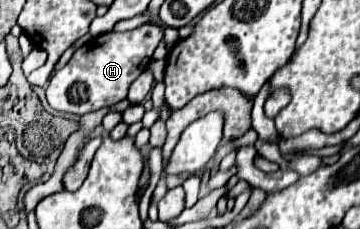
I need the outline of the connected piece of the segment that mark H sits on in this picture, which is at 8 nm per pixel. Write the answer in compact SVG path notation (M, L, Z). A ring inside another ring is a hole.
M144 24L130 32L108 32L104 36L92 38L88 44L74 52L64 68L54 72L46 88L48 104L58 112L76 116L114 106L126 98L130 84L148 68L160 40L162 30L154 24Z

